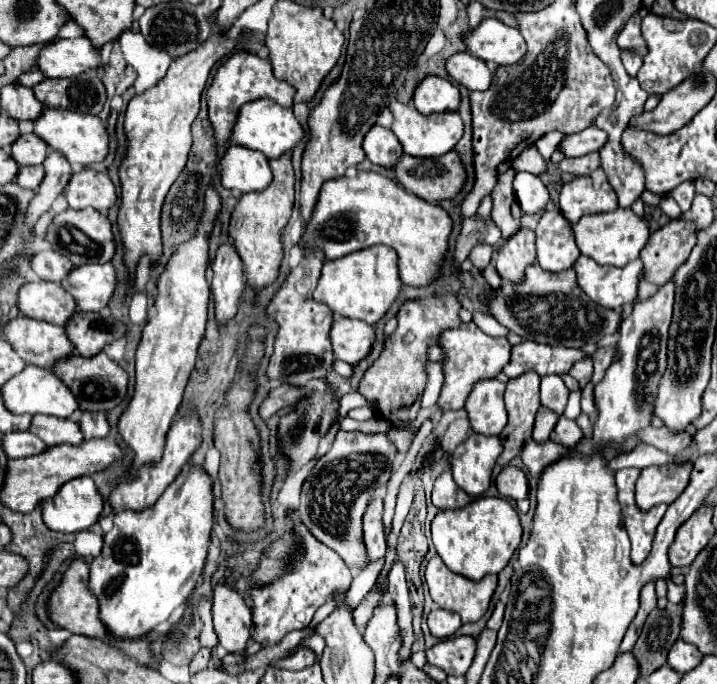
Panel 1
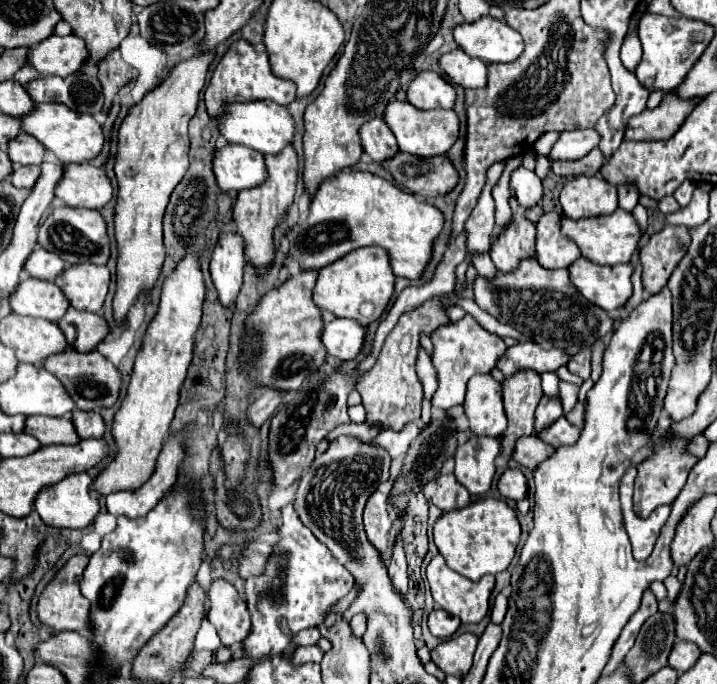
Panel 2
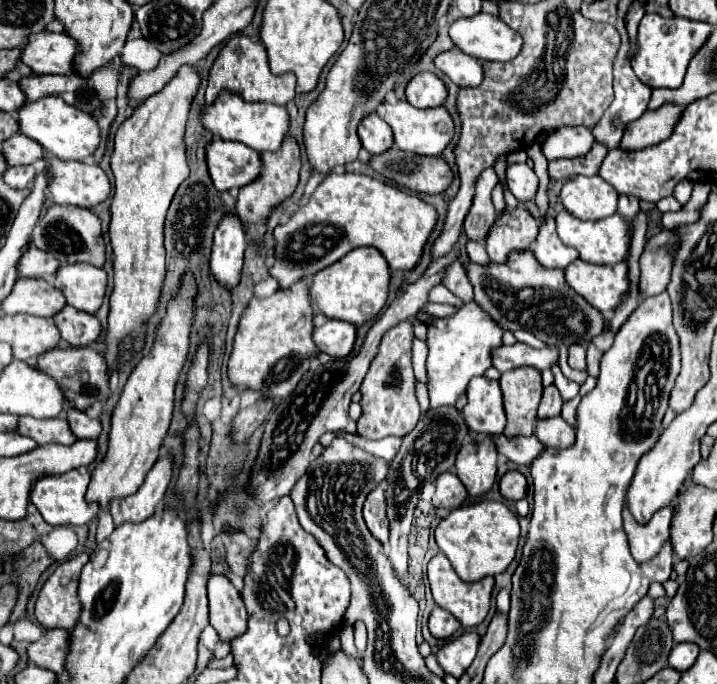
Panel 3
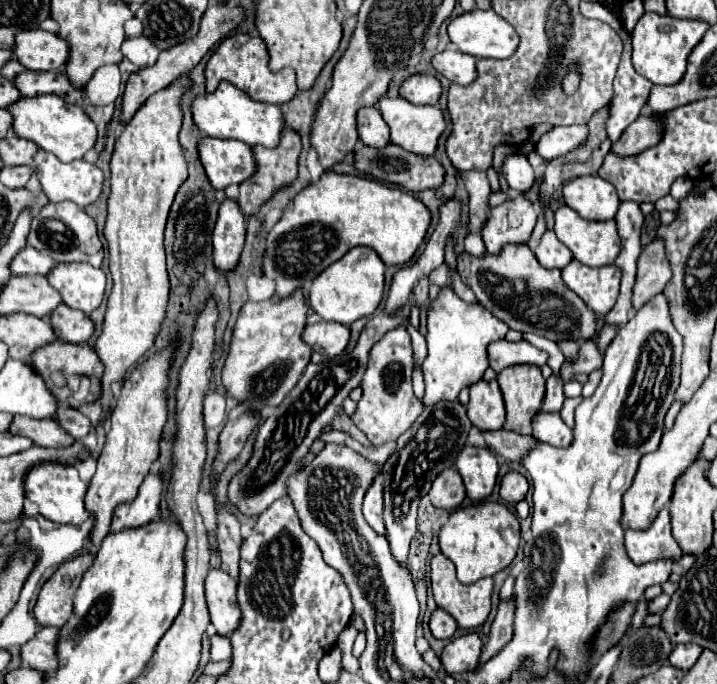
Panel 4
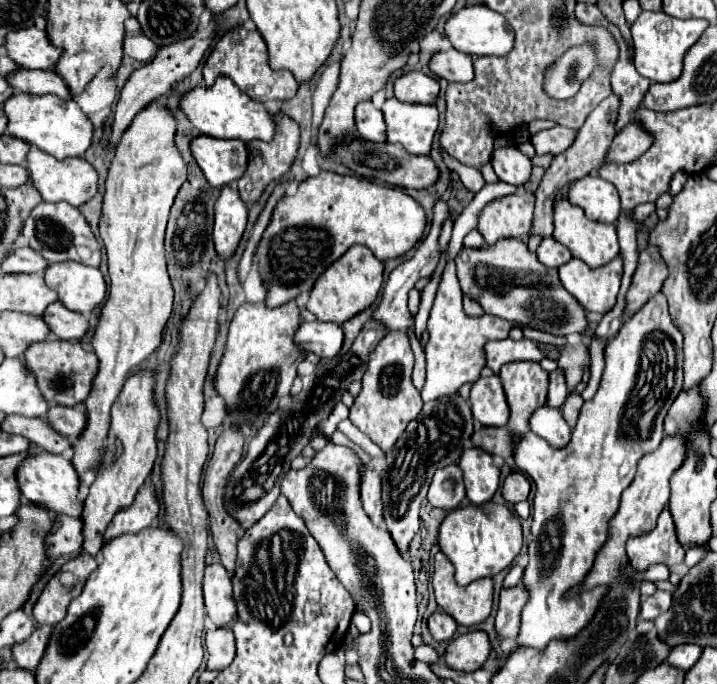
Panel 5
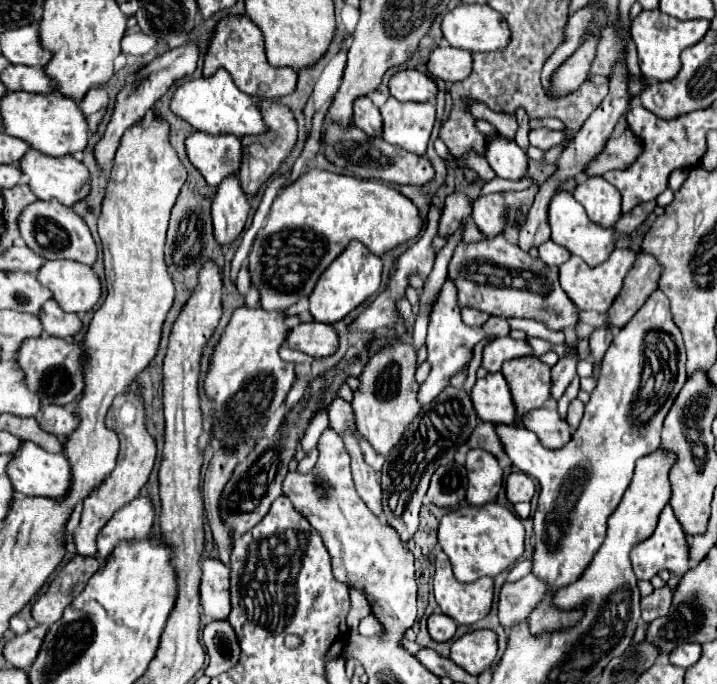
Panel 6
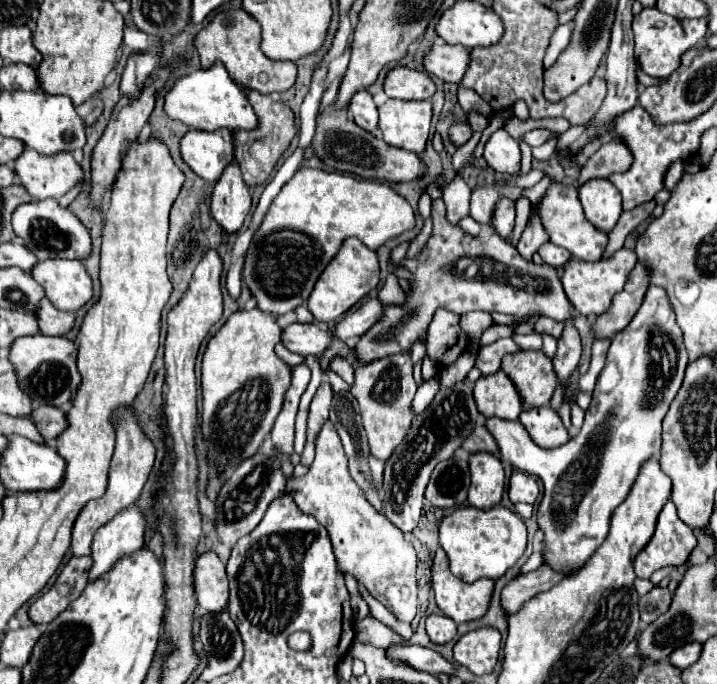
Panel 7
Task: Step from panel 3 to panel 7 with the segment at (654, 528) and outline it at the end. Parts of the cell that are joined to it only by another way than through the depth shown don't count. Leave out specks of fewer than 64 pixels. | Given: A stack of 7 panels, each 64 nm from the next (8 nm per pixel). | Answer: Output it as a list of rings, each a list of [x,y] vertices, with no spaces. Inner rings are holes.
[[[668,500],[660,512],[656,532],[650,542],[634,558],[634,570],[638,578],[650,578],[652,572],[674,566],[680,568],[688,562],[692,548],[696,546],[696,536],[676,514],[676,506]]]

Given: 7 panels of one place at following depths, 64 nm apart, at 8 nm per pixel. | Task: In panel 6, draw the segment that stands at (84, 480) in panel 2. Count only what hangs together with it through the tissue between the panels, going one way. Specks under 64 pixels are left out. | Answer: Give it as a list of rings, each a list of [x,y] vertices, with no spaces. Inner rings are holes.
[[[22,442],[20,450],[14,454],[14,460],[8,464],[8,476],[12,480],[12,486],[18,494],[24,496],[44,496],[52,500],[62,500],[70,492],[70,462],[64,454],[52,454],[42,450],[40,446],[32,442]]]

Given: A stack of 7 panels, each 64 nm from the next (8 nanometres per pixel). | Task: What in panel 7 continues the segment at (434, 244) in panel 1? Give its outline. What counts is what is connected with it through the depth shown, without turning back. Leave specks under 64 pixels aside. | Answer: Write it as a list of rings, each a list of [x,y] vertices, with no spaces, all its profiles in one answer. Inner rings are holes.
[[[300,168],[274,198],[262,226],[256,230],[242,278],[258,300],[258,308],[280,316],[308,300],[318,276],[346,238],[356,236],[370,250],[378,250],[414,226],[412,206],[388,184],[318,168]]]

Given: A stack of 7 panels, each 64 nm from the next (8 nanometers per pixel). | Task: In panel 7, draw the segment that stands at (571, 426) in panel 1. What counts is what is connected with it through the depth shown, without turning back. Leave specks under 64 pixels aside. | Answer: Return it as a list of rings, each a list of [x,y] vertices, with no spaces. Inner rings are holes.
[[[550,406],[524,410],[520,414],[520,422],[542,448],[556,448],[570,440],[570,434],[566,432],[560,416]]]

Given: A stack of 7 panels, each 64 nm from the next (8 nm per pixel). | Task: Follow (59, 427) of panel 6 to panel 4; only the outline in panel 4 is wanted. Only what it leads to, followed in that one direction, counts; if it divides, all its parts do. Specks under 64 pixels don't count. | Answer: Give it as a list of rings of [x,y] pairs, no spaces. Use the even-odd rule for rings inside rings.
[[[60,406],[56,412],[58,422],[74,436],[74,438],[84,438],[94,430],[94,424],[90,418],[86,418],[80,410],[70,408],[70,406]]]

